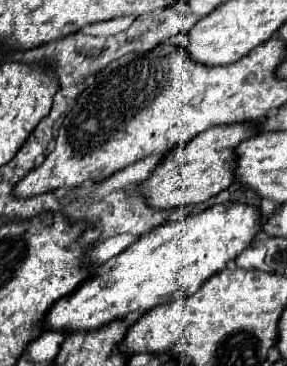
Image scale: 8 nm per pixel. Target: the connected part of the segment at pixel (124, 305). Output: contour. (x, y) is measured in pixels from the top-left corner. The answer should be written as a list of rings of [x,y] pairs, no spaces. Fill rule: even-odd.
[[[225,202],[181,222],[153,228],[127,250],[97,266],[73,294],[57,300],[45,316],[45,330],[95,330],[131,312],[147,312],[153,306],[197,292],[207,278],[251,246],[261,230],[259,220],[259,208],[243,202]]]

